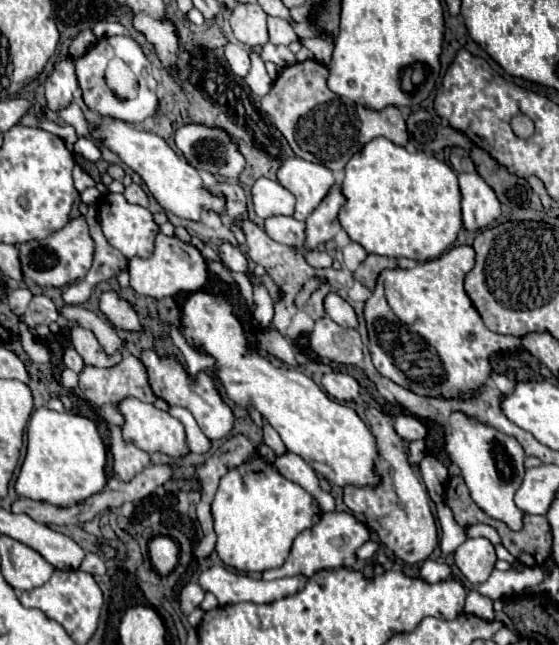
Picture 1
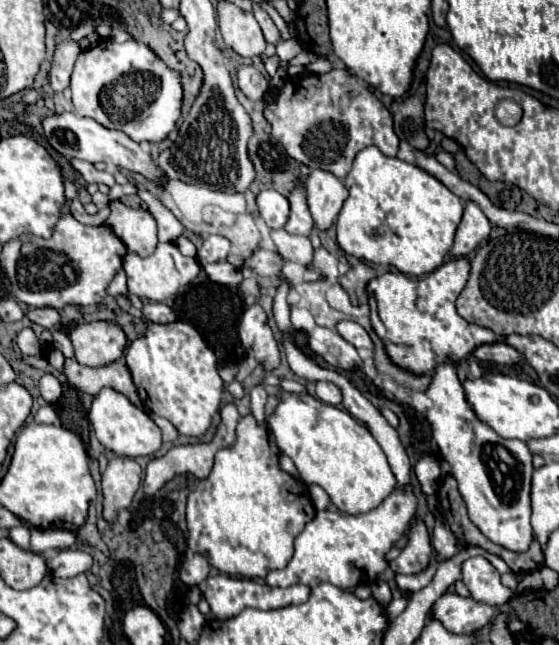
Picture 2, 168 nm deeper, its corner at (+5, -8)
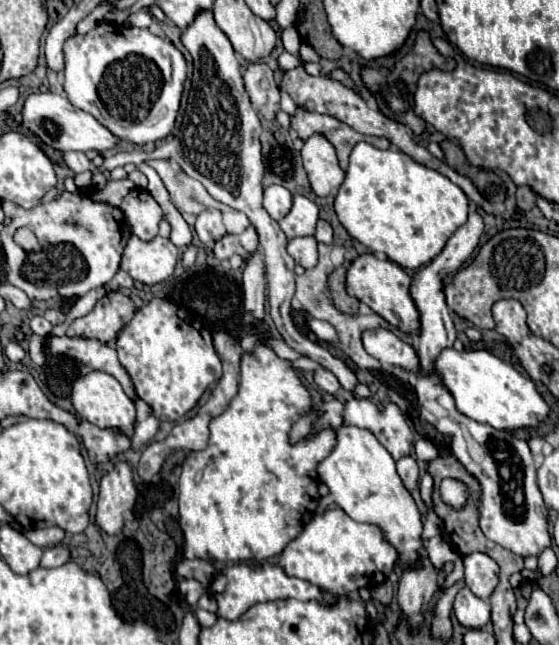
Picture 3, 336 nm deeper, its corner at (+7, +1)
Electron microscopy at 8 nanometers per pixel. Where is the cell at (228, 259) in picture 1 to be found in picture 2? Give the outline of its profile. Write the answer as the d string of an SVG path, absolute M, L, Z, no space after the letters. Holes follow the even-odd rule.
M207 236L203 240L201 250L197 252L197 260L199 260L199 264L221 262L221 260L227 258L229 248L231 248L231 244L223 236Z

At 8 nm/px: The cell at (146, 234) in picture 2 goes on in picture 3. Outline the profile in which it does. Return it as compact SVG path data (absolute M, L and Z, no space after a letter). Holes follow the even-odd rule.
M133 189L133 191L123 199L123 203L121 203L119 209L123 211L123 215L125 215L125 219L127 219L133 235L137 235L137 237L143 239L143 241L151 241L151 239L157 235L157 231L159 231L159 221L163 219L163 213L161 213L161 207L157 205L157 201L149 195L149 191L145 191L145 189Z

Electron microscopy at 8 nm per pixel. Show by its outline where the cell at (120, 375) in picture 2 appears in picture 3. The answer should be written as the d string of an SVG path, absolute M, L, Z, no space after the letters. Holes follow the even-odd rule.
M47 335L45 337L47 349L55 355L67 355L73 359L79 359L83 363L87 363L91 369L97 371L105 371L109 375L113 375L123 391L135 401L135 389L131 385L131 379L127 375L127 371L121 367L119 359L117 359L117 351L111 349L109 345L95 341L95 339L83 339L83 337L55 337L55 335Z

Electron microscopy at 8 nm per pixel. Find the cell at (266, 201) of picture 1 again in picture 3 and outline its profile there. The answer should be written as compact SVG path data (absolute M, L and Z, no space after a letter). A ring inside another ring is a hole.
M269 185L265 189L265 197L263 197L263 205L267 209L267 213L279 221L283 219L289 209L291 209L291 193L287 189L283 189L283 185Z

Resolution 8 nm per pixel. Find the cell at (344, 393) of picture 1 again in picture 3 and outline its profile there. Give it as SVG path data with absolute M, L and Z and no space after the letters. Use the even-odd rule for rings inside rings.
M319 369L319 371L315 371L315 383L319 385L319 389L321 391L325 391L325 393L337 393L339 391L339 381L337 381L337 377L333 375L333 373L327 373L327 369Z

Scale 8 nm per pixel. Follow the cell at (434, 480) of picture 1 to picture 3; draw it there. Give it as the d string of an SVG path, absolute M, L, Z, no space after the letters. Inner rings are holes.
M429 439L415 441L415 455L421 461L433 461L437 457L437 447Z

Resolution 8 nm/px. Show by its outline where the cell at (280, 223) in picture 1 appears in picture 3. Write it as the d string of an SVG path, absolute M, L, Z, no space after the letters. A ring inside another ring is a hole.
M295 237L287 243L289 255L303 269L313 269L317 265L317 241L315 237Z

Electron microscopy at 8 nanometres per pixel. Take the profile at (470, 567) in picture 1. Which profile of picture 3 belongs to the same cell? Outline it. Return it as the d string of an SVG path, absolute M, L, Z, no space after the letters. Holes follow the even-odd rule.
M471 553L463 557L465 583L479 597L489 599L499 583L499 565L485 553Z

